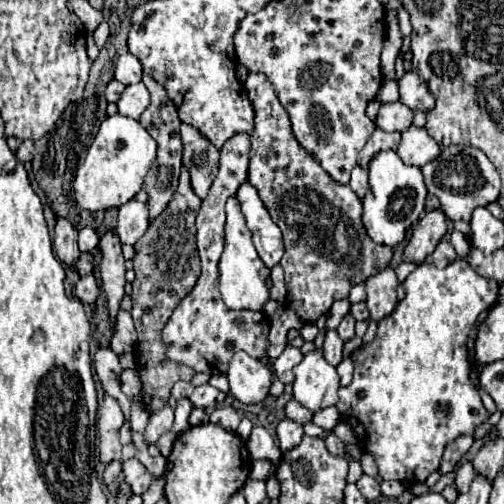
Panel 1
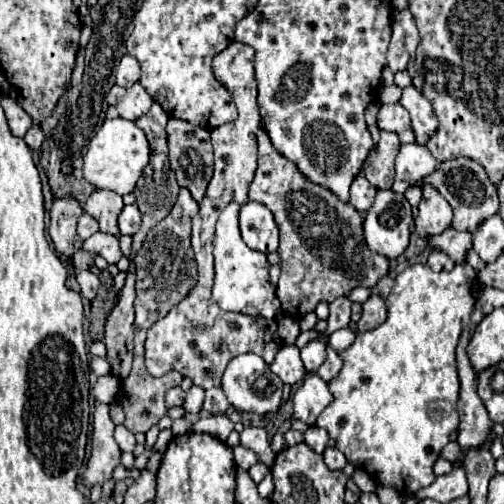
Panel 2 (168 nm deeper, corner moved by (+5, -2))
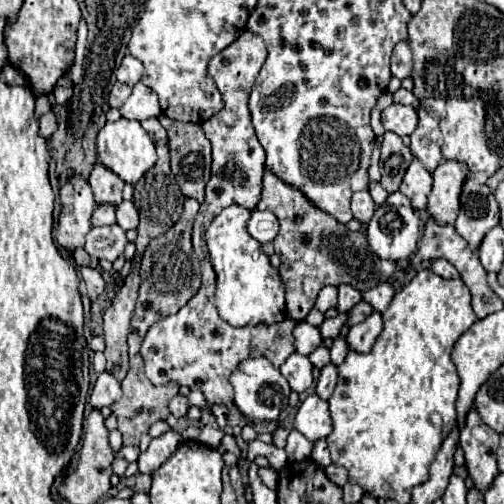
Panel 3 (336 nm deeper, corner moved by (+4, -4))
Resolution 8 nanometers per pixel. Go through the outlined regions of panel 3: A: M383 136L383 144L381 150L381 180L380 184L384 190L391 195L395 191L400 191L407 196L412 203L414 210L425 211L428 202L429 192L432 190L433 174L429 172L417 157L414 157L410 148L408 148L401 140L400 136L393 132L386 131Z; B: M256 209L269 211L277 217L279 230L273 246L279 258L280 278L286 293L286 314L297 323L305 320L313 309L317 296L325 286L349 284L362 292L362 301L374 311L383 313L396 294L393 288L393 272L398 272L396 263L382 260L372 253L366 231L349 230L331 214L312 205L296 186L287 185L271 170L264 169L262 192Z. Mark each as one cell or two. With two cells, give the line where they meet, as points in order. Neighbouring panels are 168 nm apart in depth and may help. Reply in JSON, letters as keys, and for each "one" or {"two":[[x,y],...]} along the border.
{"A":{"two":[[414,157],[404,171],[398,187],[399,190]]},"B":{"two":[[392,280],[381,281],[362,293]]}}

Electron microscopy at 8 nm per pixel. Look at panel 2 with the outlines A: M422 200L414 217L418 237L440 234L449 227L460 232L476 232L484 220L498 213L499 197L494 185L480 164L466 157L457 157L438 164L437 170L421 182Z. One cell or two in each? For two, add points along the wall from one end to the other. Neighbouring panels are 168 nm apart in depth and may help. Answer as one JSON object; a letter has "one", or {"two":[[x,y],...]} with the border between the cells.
{"A":{"two":[[420,185],[428,182],[445,197],[452,209],[451,226]]}}

